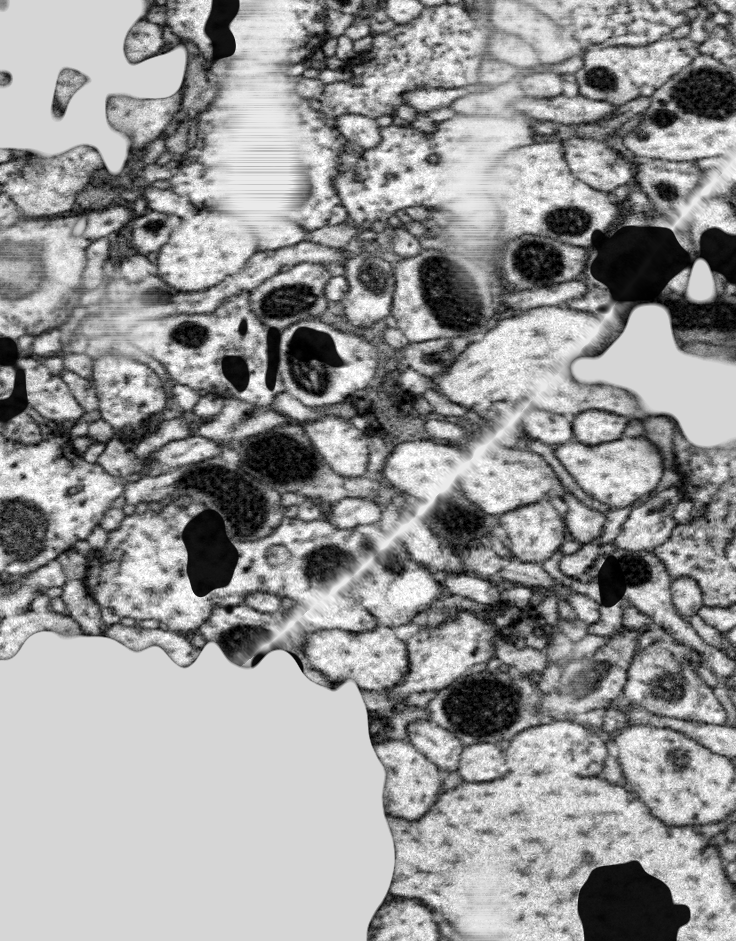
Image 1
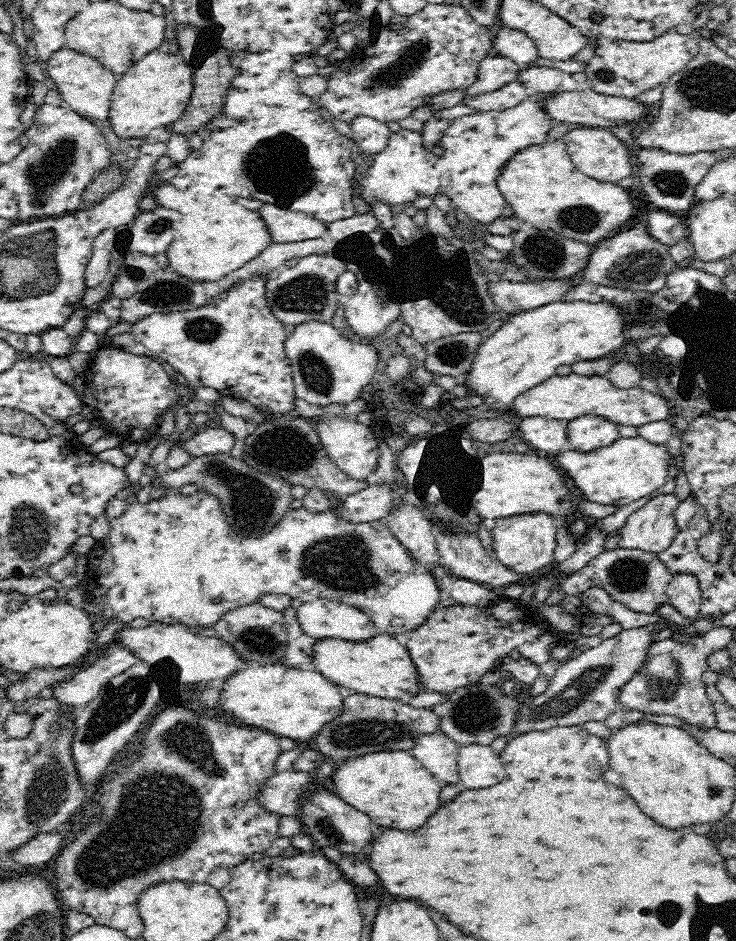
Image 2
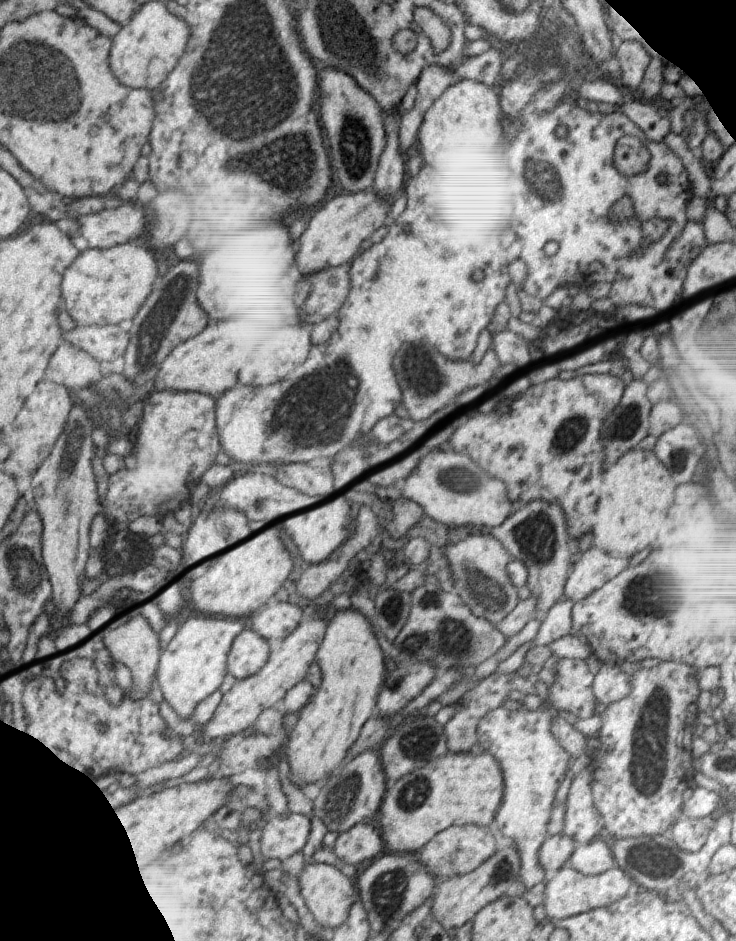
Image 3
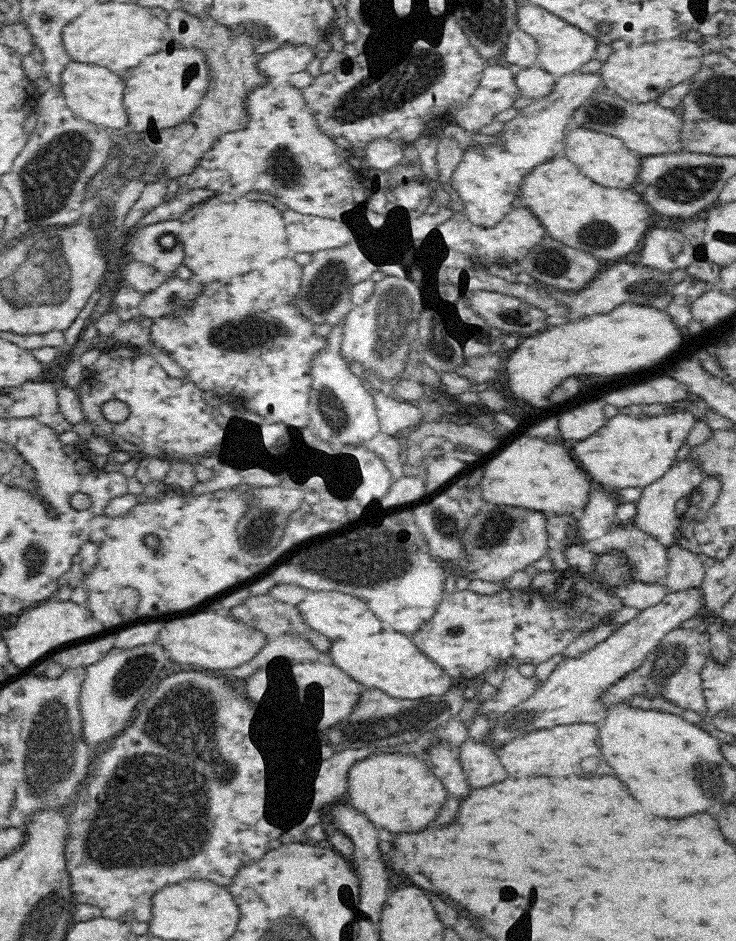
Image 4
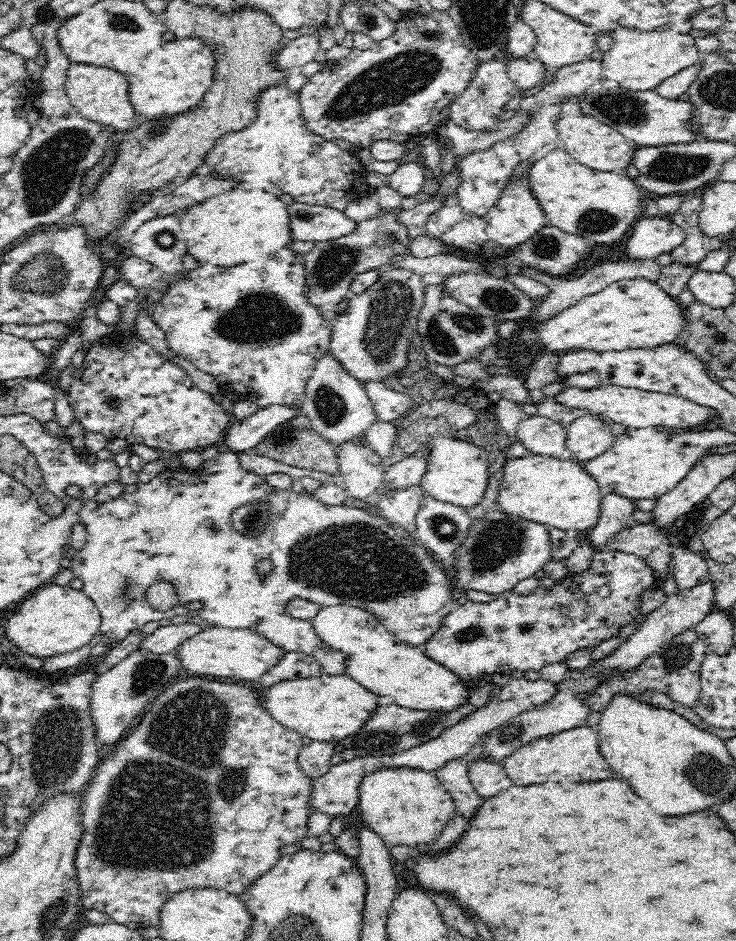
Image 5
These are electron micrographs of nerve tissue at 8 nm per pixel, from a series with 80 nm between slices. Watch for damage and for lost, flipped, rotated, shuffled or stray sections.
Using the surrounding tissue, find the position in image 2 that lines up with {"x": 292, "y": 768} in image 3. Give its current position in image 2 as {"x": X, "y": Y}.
{"x": 646, "y": 327}

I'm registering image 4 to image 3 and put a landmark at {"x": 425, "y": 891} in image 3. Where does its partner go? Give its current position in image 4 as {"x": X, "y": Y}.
{"x": 657, "y": 161}

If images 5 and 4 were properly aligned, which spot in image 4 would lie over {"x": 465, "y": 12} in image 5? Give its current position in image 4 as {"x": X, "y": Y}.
{"x": 468, "y": 18}

